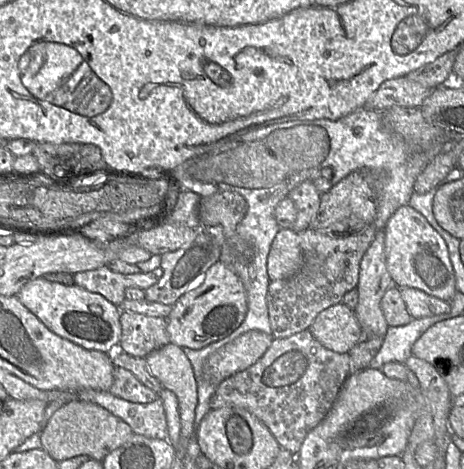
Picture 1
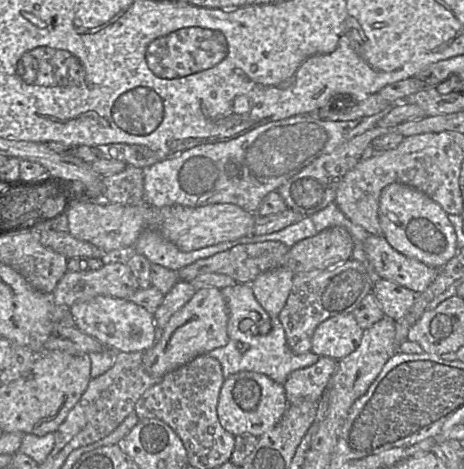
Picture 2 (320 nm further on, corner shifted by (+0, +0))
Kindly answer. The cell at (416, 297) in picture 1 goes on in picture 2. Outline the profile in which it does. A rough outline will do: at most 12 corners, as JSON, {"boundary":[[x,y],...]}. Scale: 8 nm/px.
{"boundary":[[383,235],[364,251],[381,279],[416,294],[437,269],[399,253]]}

